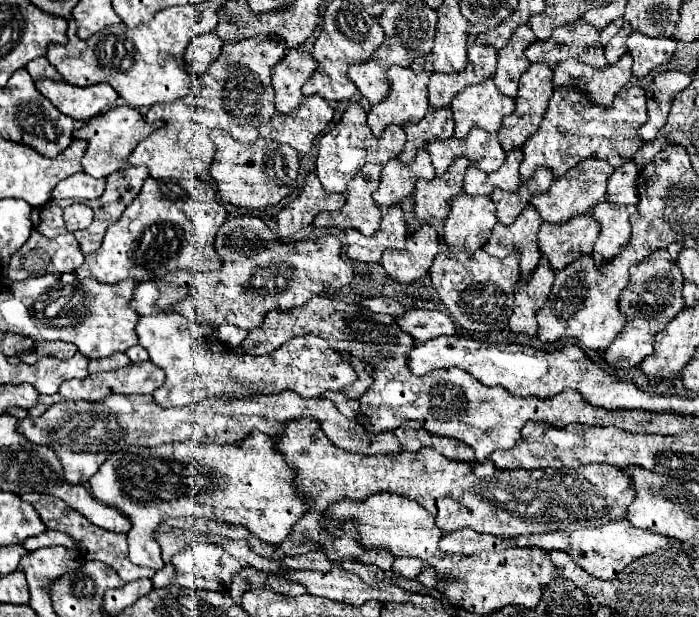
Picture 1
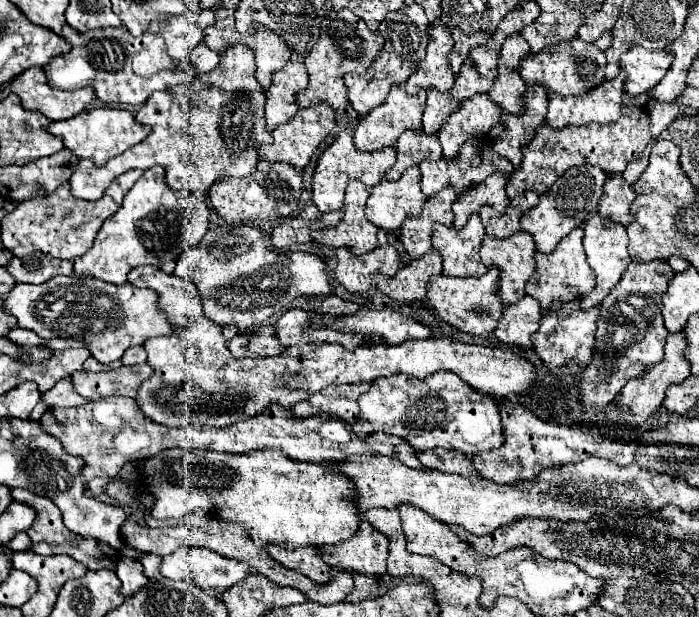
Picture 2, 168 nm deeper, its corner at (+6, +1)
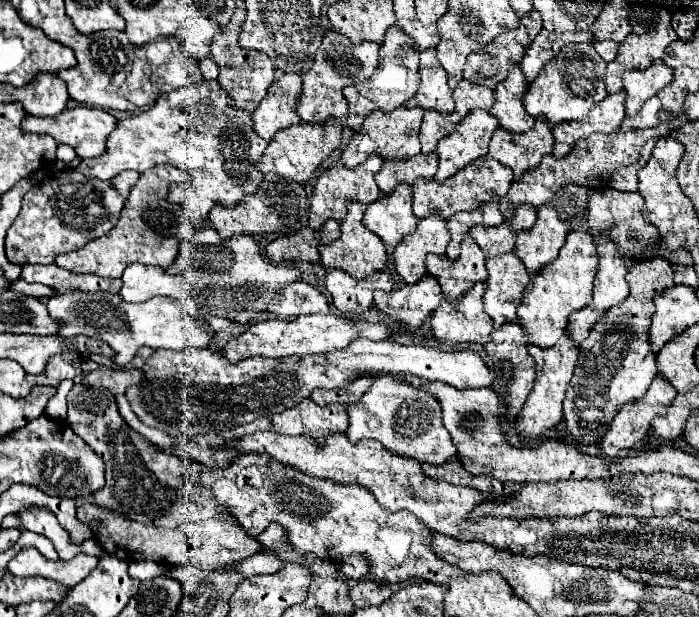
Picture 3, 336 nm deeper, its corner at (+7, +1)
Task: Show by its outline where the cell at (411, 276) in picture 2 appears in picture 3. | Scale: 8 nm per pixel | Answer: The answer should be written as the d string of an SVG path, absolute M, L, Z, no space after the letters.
M424 275L424 279L420 279L418 283L412 283L412 285L404 283L402 287L392 289L390 293L386 293L386 291L374 291L374 303L376 303L376 307L380 311L388 313L390 317L396 317L398 321L406 323L410 331L418 329L424 323L424 319L440 305L440 301L442 301L442 291L440 291L438 279L434 275Z

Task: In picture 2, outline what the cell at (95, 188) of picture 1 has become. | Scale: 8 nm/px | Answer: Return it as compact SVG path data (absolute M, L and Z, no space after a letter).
M243 45L229 47L221 55L217 69L209 75L153 93L135 115L135 121L147 125L151 133L103 167L95 167L87 159L81 159L77 171L69 179L71 191L79 199L101 199L109 183L121 173L129 169L145 171L153 165L165 167L165 179L173 191L207 193L209 187L223 177L247 177L257 167L257 149L261 143L271 143L271 135L265 129L263 105L265 95L255 81L253 51Z

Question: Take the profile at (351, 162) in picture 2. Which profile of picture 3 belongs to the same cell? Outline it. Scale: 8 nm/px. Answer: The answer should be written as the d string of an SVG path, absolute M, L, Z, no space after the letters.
M370 155L362 165L348 169L344 165L334 165L326 171L322 171L322 175L318 177L314 191L312 191L312 199L310 199L310 215L308 215L308 225L312 229L320 229L322 223L330 217L334 217L336 221L342 221L346 215L346 203L348 201L360 201L360 203L372 203L380 197L380 189L376 187L376 173L382 169L384 159L380 159L380 155Z

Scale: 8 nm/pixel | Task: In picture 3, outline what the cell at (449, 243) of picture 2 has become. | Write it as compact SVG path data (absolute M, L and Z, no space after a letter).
M464 235L462 253L458 259L448 259L446 255L428 255L426 257L426 271L438 277L442 293L448 301L458 303L458 297L464 295L476 281L486 281L488 271L484 267L484 253L470 237Z

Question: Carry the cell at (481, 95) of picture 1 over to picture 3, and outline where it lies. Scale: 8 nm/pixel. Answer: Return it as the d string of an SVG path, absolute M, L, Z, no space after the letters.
M484 109L470 111L456 129L438 143L436 181L444 181L464 165L488 153L488 141L498 127L498 119Z

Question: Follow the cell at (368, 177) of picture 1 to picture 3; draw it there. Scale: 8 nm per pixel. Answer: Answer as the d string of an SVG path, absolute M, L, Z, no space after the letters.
M350 201L348 203L348 215L346 219L340 223L340 239L336 239L334 243L328 243L328 245L320 245L318 251L320 251L320 259L326 267L334 267L334 269L344 269L348 271L350 275L362 279L374 271L380 271L384 269L386 261L388 261L388 255L386 255L386 247L384 243L372 233L368 231L364 225L362 225L362 215L364 215L364 209L366 205L362 205L360 201Z

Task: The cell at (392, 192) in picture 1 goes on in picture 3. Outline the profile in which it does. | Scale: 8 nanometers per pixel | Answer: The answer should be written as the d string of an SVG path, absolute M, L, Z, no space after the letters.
M400 183L392 195L382 195L372 201L362 223L386 245L398 245L400 239L414 233L418 225L418 217L412 211L412 187Z

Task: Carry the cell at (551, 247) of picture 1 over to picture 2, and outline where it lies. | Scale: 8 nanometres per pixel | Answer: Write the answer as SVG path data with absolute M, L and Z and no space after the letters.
M583 229L571 231L557 249L549 255L535 253L535 275L525 285L525 295L539 301L541 311L557 311L563 303L573 299L583 299L593 289L595 275L587 263L585 249L583 249Z

